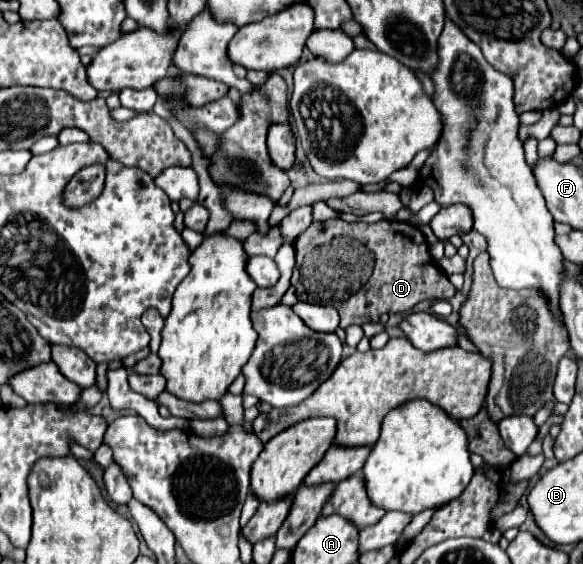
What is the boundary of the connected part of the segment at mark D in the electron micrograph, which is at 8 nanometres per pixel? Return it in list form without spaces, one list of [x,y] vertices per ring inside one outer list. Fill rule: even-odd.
[[[326,220],[316,222],[318,238],[310,242],[316,244],[302,264],[302,280],[304,288],[300,292],[300,300],[316,302],[316,304],[332,304],[340,312],[340,326],[348,328],[352,324],[364,326],[366,322],[380,322],[380,316],[386,312],[410,312],[420,300],[450,300],[456,290],[450,284],[448,276],[432,262],[428,242],[424,234],[408,222],[376,222],[376,224],[358,224],[358,222],[342,222],[342,220]],[[352,246],[358,246],[362,254],[352,256]]]

